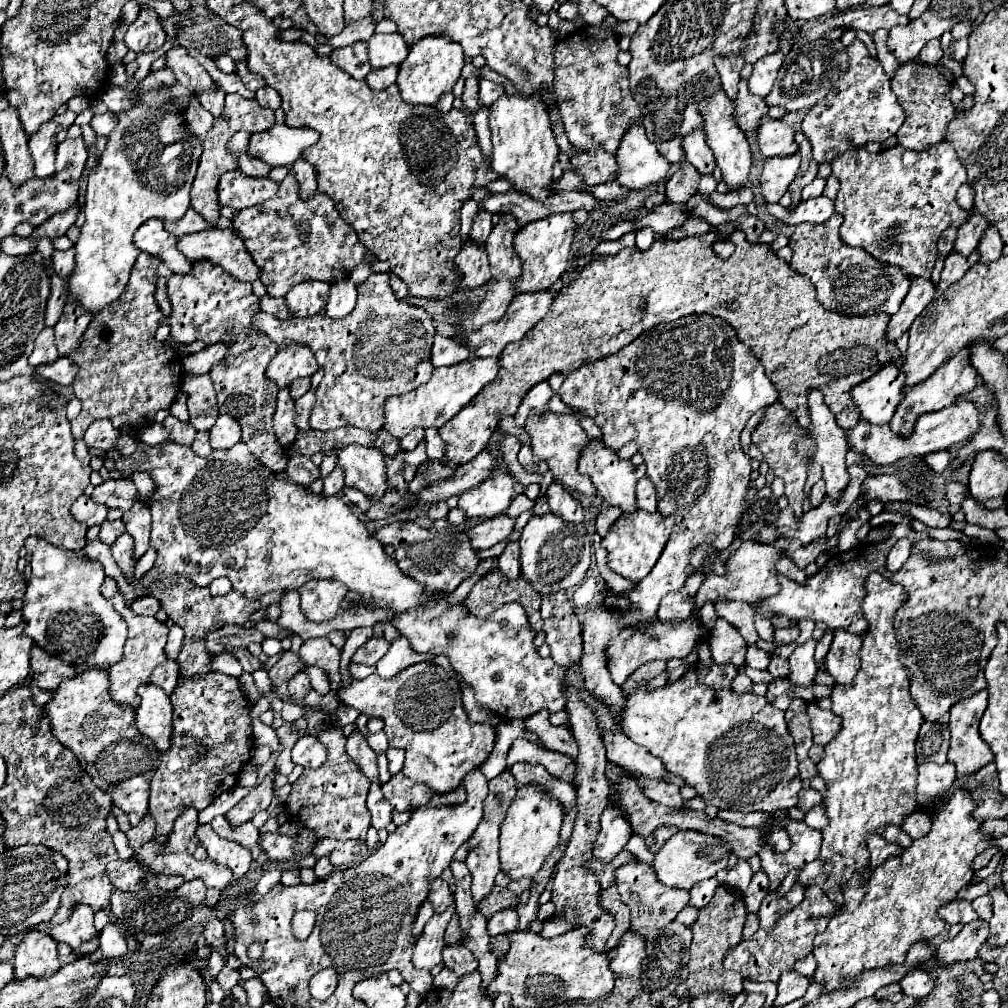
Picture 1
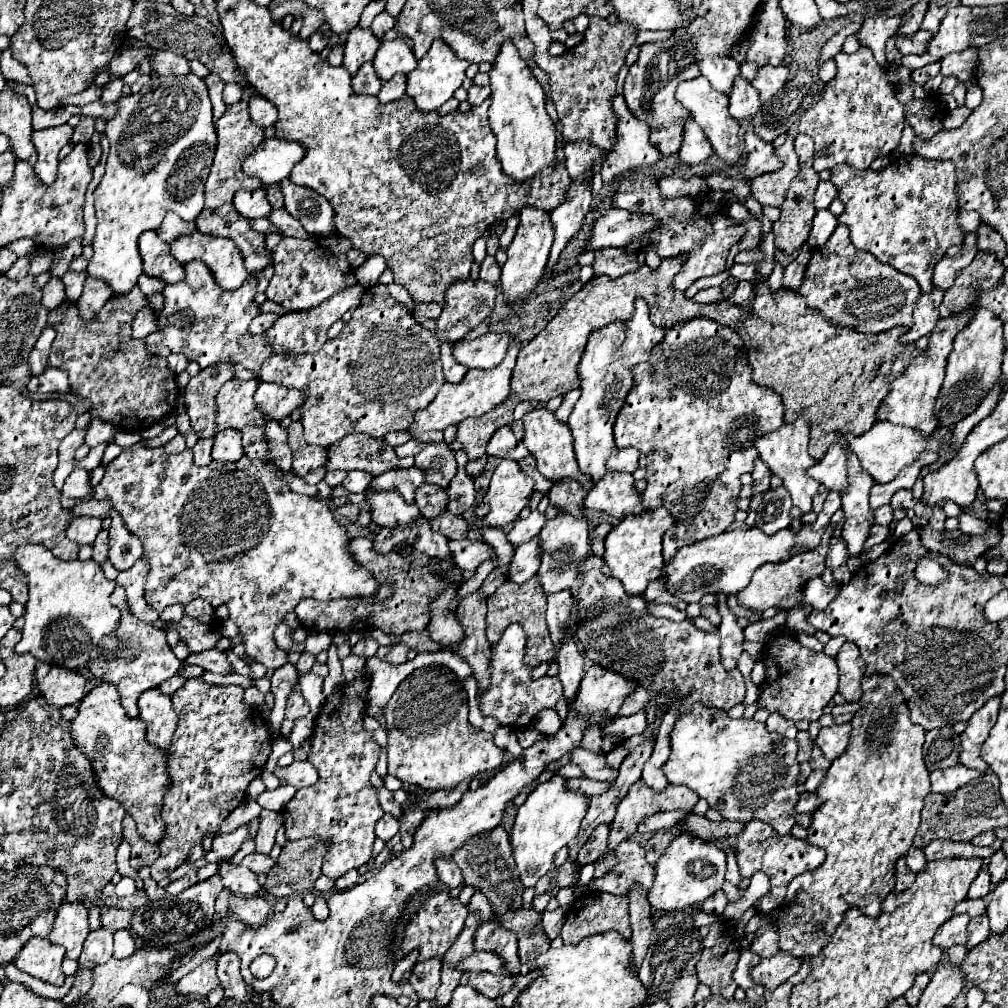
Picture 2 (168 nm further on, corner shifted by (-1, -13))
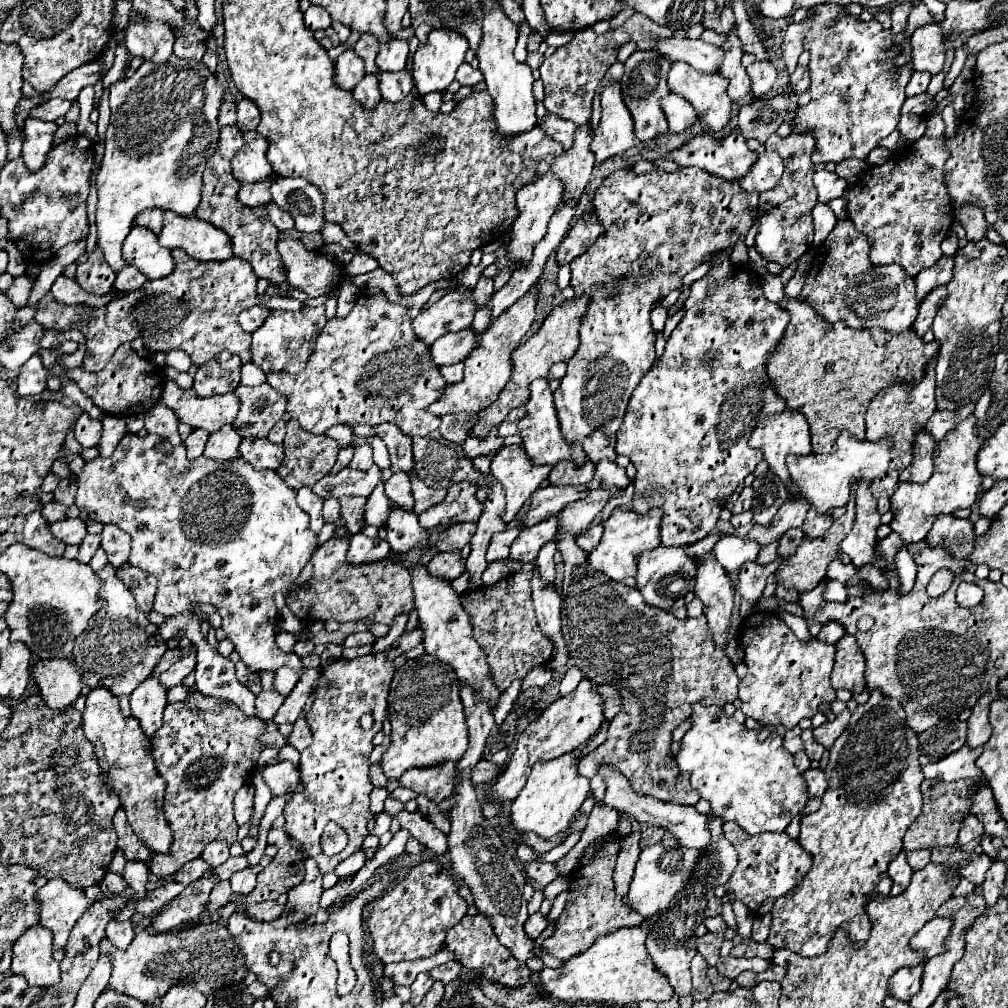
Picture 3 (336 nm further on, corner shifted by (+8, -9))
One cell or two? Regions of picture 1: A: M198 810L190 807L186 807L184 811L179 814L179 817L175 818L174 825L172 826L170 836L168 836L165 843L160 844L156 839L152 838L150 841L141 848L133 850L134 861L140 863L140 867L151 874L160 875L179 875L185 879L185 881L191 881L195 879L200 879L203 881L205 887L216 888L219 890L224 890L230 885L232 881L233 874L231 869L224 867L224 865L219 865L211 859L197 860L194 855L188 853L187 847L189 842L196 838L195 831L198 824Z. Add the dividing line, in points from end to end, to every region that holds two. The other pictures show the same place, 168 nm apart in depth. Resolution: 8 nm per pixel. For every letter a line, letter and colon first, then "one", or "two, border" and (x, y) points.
A: one

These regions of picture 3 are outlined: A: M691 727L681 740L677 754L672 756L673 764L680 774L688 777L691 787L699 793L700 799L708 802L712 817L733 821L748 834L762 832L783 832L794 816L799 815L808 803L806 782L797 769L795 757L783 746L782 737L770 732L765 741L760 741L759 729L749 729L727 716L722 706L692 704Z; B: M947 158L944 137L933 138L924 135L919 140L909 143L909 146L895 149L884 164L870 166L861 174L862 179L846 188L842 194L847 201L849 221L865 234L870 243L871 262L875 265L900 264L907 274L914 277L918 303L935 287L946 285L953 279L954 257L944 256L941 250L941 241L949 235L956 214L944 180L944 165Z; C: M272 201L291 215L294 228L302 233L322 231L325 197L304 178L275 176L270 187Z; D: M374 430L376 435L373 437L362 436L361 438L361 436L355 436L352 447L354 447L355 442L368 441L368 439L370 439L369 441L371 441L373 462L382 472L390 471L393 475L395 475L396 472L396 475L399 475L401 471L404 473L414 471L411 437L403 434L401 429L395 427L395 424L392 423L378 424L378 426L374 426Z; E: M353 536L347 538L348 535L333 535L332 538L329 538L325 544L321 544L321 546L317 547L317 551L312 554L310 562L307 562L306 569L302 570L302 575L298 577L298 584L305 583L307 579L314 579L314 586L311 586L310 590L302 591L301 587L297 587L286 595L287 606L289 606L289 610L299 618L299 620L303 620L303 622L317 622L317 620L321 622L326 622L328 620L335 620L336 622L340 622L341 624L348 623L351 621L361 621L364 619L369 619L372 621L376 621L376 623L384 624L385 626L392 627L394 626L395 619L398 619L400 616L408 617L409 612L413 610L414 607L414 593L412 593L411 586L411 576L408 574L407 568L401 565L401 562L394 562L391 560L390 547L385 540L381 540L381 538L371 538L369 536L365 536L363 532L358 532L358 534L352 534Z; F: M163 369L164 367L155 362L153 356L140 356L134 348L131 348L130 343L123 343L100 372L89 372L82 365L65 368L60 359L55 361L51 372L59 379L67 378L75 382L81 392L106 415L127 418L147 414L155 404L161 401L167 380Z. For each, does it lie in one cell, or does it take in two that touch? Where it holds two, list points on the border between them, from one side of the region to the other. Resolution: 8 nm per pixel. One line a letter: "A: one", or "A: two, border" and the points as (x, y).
A: one
B: two, border (943, 256), (928, 267), (913, 276)
C: one
D: two, border (376, 434), (386, 447), (391, 471)
E: two, border (350, 543), (347, 546), (345, 558), (353, 564), (370, 562), (384, 556), (390, 556)
F: one

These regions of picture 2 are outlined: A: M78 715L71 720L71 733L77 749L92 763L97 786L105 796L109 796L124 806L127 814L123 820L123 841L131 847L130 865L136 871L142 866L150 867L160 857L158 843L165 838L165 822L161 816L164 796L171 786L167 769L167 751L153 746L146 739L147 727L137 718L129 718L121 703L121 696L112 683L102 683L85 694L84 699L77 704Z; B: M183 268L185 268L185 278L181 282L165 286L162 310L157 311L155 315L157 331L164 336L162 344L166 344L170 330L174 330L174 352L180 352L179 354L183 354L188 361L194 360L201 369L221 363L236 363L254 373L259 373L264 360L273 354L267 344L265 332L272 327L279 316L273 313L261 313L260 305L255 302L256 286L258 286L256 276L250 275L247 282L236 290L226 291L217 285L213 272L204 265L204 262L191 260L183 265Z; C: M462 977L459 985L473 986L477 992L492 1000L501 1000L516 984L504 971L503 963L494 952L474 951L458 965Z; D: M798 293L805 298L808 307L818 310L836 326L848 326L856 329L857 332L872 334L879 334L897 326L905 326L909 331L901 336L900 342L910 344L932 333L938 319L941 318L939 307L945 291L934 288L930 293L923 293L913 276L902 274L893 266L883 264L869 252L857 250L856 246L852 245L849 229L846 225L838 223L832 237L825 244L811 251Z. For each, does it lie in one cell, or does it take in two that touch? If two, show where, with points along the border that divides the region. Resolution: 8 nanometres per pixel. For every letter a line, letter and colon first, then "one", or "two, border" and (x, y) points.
A: two, border (127, 814), (134, 820), (136, 830), (146, 840), (156, 844)
B: two, border (261, 313), (249, 323), (248, 329), (254, 334), (264, 335)
C: two, border (462, 973), (464, 971), (485, 970), (506, 975)
D: two, border (922, 292), (916, 299), (912, 313), (913, 321), (909, 329)

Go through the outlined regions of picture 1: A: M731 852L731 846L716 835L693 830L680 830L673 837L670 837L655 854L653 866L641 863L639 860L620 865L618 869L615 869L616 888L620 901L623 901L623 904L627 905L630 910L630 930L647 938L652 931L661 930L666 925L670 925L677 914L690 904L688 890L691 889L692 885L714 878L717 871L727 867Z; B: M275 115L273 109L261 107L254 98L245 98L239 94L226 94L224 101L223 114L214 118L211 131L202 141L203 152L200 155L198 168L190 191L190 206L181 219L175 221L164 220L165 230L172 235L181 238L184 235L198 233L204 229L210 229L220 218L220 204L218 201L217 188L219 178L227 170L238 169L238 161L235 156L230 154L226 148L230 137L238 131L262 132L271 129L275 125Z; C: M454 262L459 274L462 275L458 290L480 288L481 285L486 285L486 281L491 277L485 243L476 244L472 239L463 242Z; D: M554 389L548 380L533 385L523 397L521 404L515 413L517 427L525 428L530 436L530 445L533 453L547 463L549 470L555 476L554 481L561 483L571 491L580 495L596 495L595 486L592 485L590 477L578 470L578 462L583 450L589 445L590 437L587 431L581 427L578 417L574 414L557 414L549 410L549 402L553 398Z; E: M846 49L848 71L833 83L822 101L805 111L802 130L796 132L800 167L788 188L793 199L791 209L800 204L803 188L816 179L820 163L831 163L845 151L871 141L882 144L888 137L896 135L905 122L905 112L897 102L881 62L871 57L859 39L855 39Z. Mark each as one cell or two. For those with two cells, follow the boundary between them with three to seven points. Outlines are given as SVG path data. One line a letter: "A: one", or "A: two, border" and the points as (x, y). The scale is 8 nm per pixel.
A: two, border (653, 866), (652, 869), (655, 875), (664, 884), (687, 890)
B: two, border (189, 206), (202, 215), (211, 225)
C: one
D: two, border (548, 410), (538, 415), (531, 415), (525, 421), (524, 427)
E: two, border (801, 130), (810, 143), (812, 157), (819, 163)

